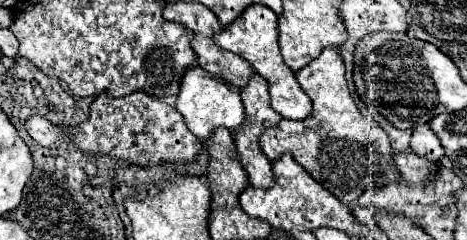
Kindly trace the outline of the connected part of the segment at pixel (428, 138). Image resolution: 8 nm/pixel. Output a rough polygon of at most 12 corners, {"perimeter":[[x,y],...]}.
{"perimeter":[[429,123],[413,129],[411,149],[439,163],[443,147]]}

